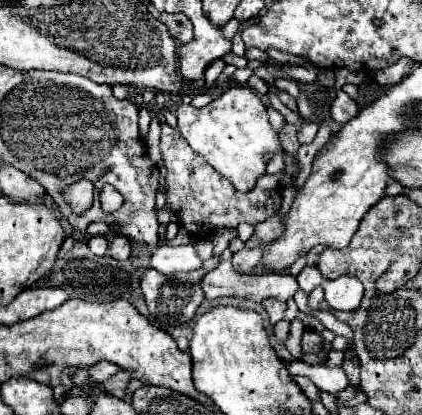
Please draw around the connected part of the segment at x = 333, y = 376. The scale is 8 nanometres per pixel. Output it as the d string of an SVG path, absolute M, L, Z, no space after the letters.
M292 361L292 363L288 363L288 371L290 371L290 375L308 377L318 389L322 389L334 397L338 397L338 393L350 385L346 373L338 367L330 369L324 365L310 365L304 361Z

